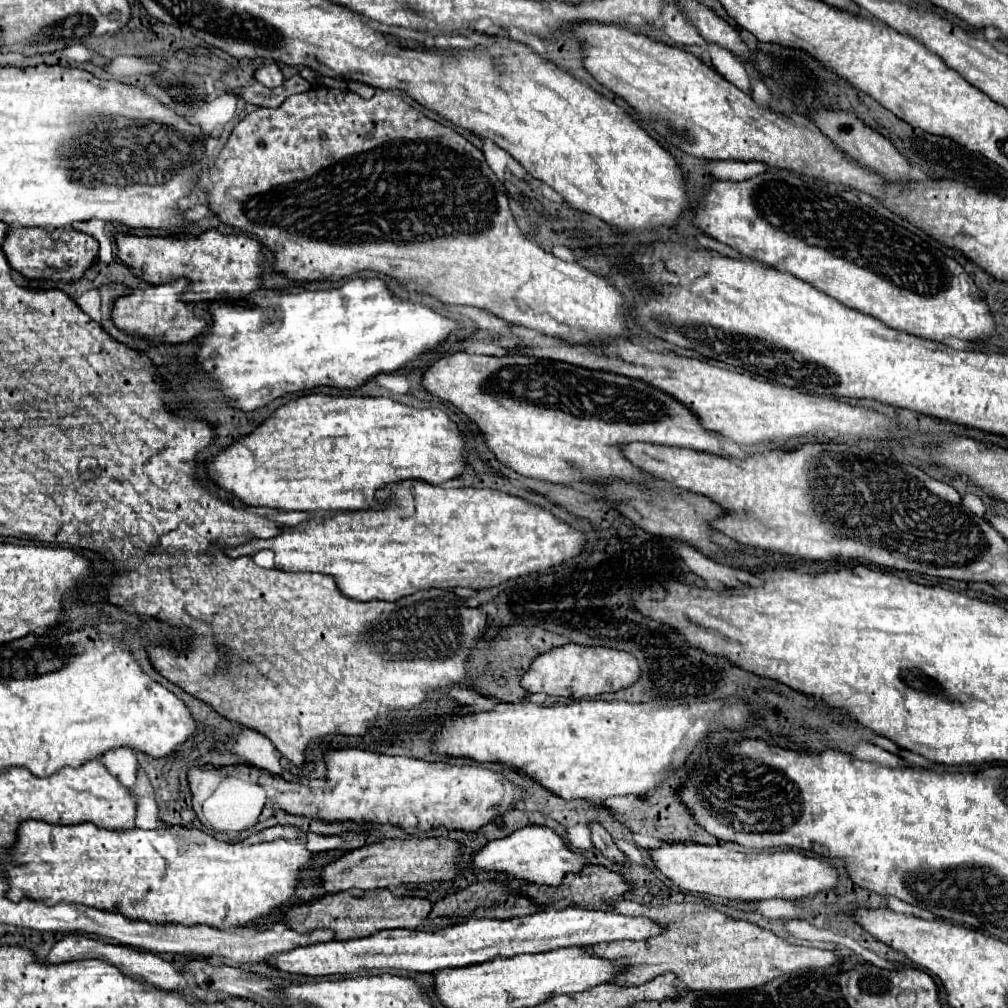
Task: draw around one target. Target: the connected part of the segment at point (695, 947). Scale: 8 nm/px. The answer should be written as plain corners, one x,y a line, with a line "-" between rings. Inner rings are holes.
618,900
612,908
616,914
626,916
646,916
652,922
666,926
666,932
660,936
652,936
646,940
628,940
628,942
604,942
596,946
588,946
590,954
598,954
606,960
622,960
624,970
618,978
610,982
618,986
636,986
644,984
658,974
672,972
676,976
678,988
688,990
744,990
762,986
776,976
798,972
798,970
814,970
828,968
838,962
838,956
828,950
796,946
780,940
768,930
758,928
756,924
744,920
732,920
714,908
704,904
668,904
668,906
644,906
630,900

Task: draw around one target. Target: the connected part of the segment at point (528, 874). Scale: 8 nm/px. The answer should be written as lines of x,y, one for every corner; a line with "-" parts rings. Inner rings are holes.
526,826
512,832
506,838
490,840
470,862
470,868
476,872
504,872
508,878
530,884
558,886
566,872
580,872
586,866
582,852
570,850
566,842
546,826

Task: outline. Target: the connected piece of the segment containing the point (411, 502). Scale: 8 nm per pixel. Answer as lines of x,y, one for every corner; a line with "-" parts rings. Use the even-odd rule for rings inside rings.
406,480
406,482
398,482
394,486
388,486
386,490
382,490
382,494
378,494
378,498
390,498
390,506
384,506
382,510
354,510
354,512
326,512
322,514
322,520
308,520
302,522
298,526
284,526
280,530
278,536
270,538
270,540
250,540
246,544
240,544
236,548
226,548
224,552
230,558
238,558
238,556
254,556
260,550
272,550
274,552
274,568
284,570
284,572
320,572
320,574
328,574
334,578
334,582
338,584
340,592
346,594
346,598
352,600
384,600
384,602
396,602
402,596
410,596
418,590
426,590
426,588
474,588
474,590
482,590
482,588
492,588
498,586
510,578
518,578
524,574
532,574
532,572
540,572
546,568
556,566
558,562
570,560
576,554
580,554
582,546
584,546
584,536
574,530
572,526
560,522
558,518
554,518
548,510
534,506
522,498
498,492
498,490
482,490
482,488
440,488
440,486
432,486
428,482
422,480

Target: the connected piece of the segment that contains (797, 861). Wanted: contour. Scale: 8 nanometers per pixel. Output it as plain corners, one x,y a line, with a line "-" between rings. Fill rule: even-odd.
664,842
660,848
650,850
650,858
654,866
678,888
688,890
688,892
700,892
700,894
710,894
710,896
720,896
728,900
792,900
792,898
808,898
818,892
830,890
838,882
836,868
828,862
822,862
812,856
804,856
794,850
786,852
732,852
726,850
724,846
702,846
696,842

